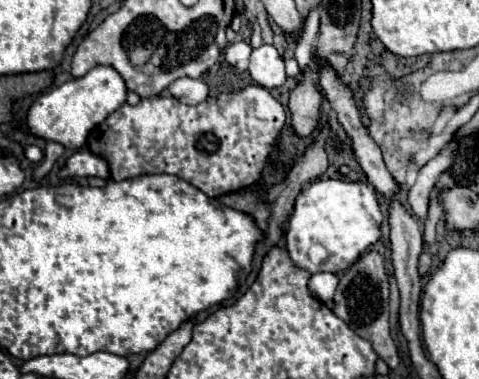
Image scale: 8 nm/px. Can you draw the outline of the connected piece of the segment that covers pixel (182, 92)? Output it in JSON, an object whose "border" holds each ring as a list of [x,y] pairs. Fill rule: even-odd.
{"border":[[[179,78],[169,86],[169,92],[183,104],[199,104],[209,96],[209,88],[201,78]]]}

